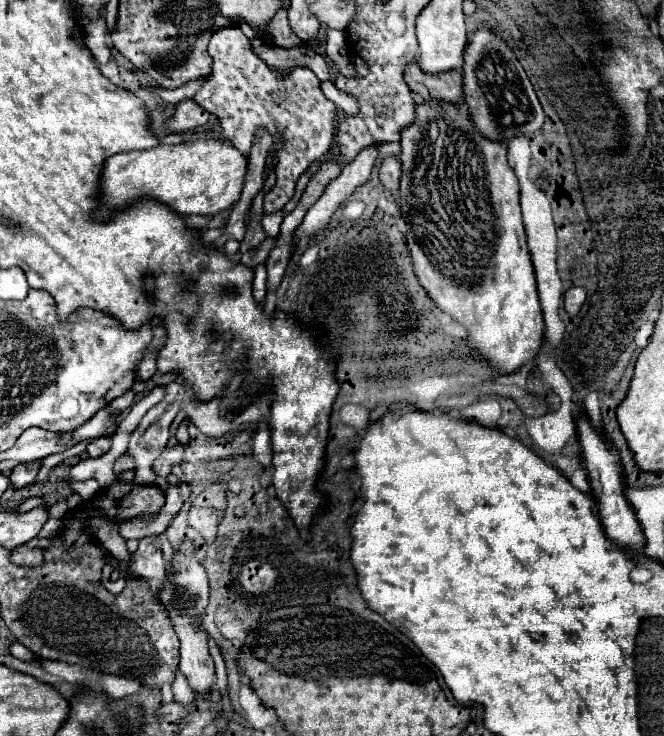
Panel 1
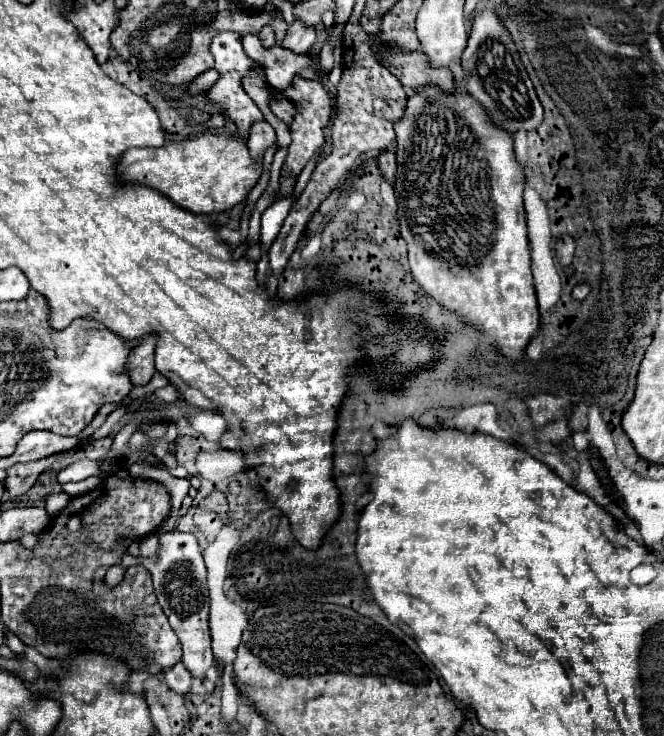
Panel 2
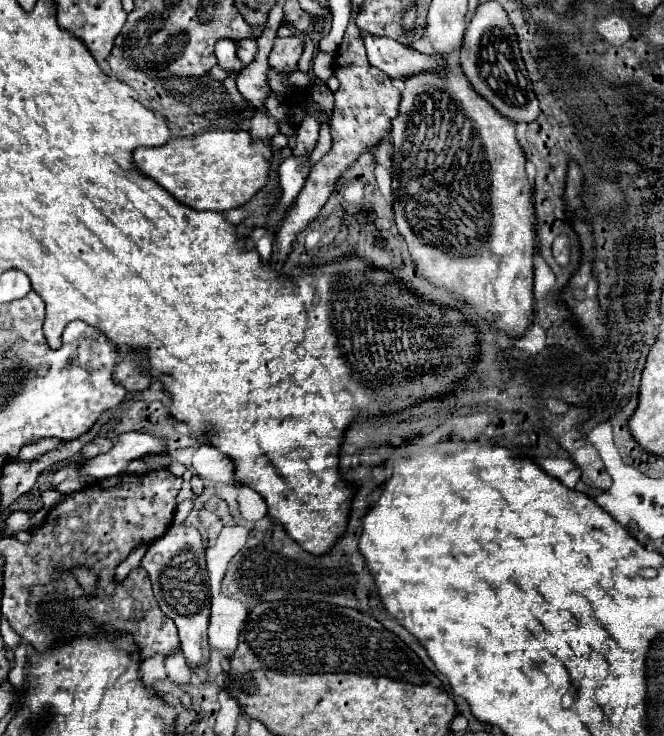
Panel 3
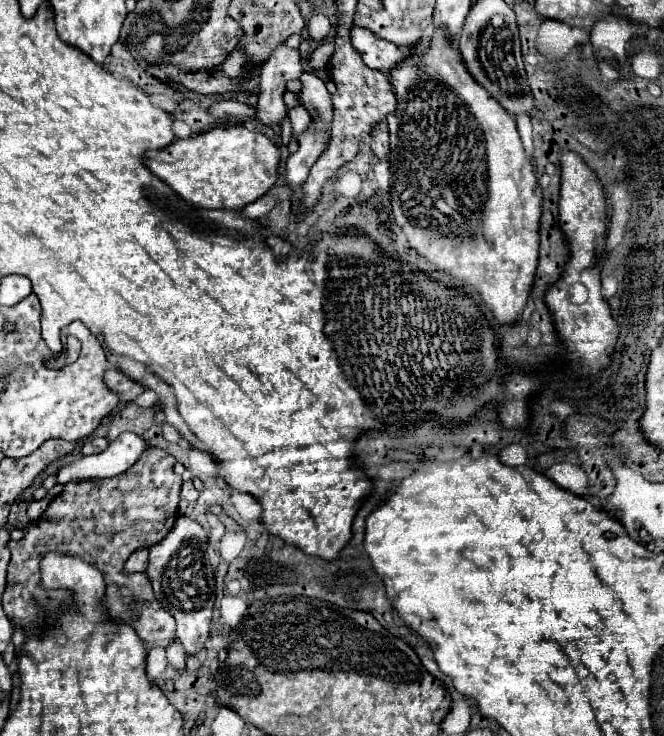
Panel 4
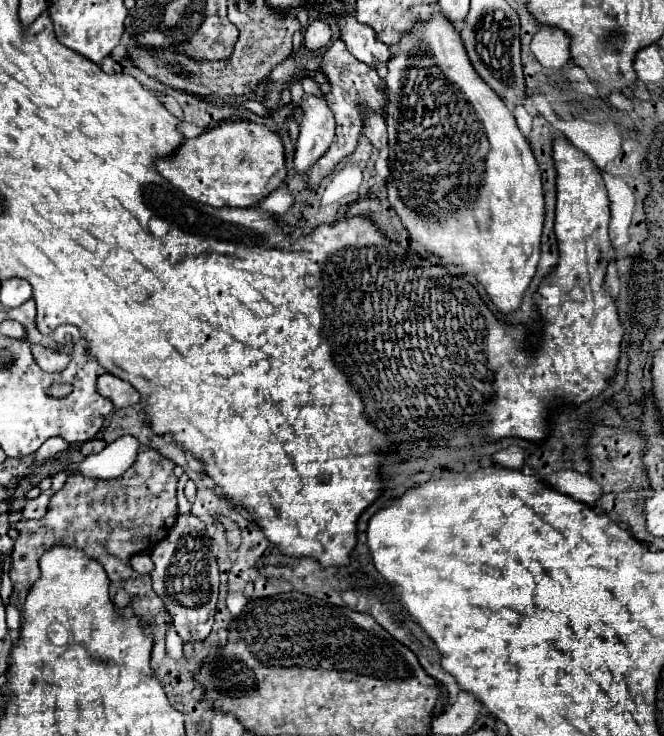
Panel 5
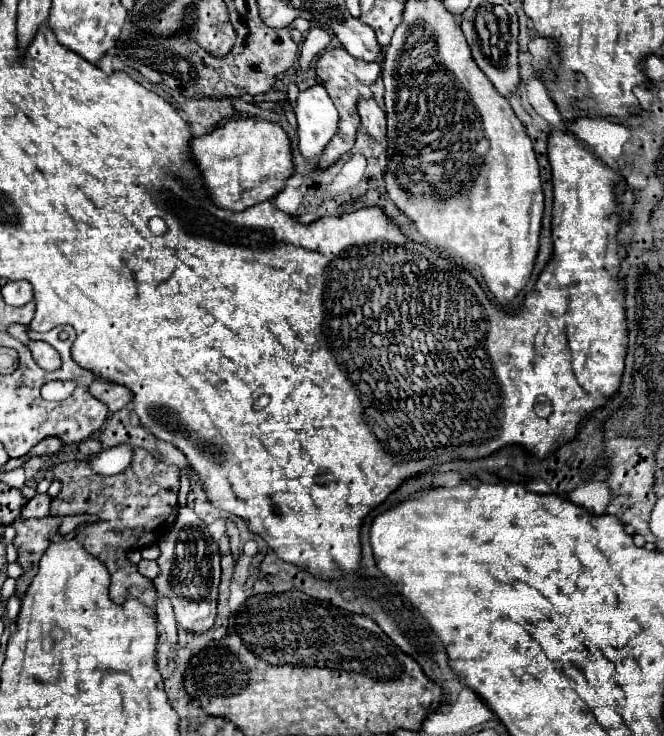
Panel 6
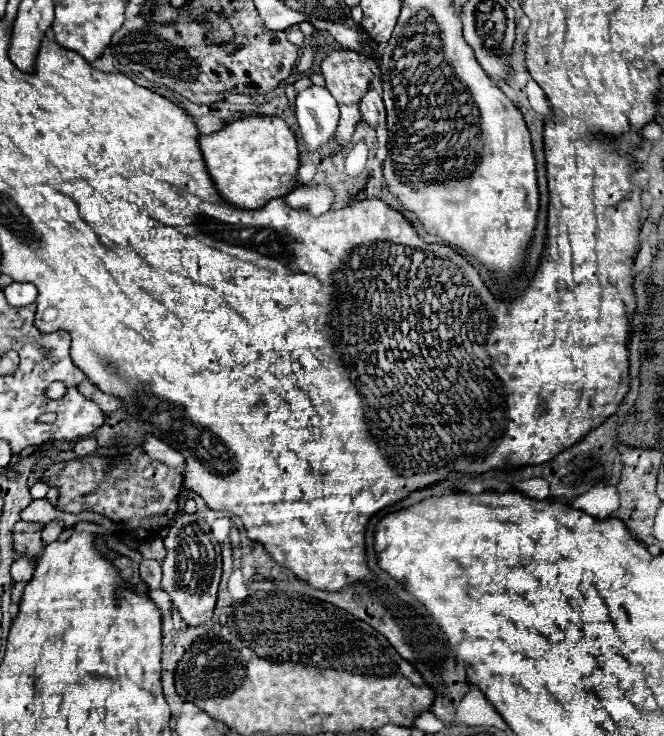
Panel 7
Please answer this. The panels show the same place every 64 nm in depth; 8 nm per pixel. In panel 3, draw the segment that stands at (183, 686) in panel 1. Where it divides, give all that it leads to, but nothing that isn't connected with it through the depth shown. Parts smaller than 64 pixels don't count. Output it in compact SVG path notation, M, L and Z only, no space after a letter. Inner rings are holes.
M178 652L166 660L166 676L178 684L178 686L188 686L190 684L190 666L186 664L184 656Z

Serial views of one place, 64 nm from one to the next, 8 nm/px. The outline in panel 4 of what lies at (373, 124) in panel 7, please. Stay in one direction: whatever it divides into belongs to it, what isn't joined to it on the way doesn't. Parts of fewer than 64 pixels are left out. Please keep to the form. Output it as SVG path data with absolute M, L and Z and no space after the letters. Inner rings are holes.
M378 126L378 128L372 130L370 148L372 148L372 152L374 152L380 160L384 160L384 158L388 156L390 146L388 146L388 128L386 128L386 126Z

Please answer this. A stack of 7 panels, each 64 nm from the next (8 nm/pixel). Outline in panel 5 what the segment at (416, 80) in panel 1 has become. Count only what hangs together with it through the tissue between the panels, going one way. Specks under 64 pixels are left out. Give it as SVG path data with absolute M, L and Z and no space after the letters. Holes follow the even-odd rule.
M338 16L338 28L342 34L340 38L346 42L350 52L354 52L354 56L368 64L370 68L380 68L390 62L392 58L390 46L376 40L376 34L370 26L360 24L354 16L346 18Z

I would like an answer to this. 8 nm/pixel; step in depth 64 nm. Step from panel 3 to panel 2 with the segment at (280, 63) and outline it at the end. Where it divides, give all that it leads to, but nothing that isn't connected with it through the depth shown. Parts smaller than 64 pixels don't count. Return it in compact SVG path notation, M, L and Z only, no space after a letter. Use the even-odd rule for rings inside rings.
M294 20L294 24L288 26L282 46L290 48L296 54L304 54L304 52L310 52L314 40L316 40L316 28L310 28L306 24L298 24L298 20Z

